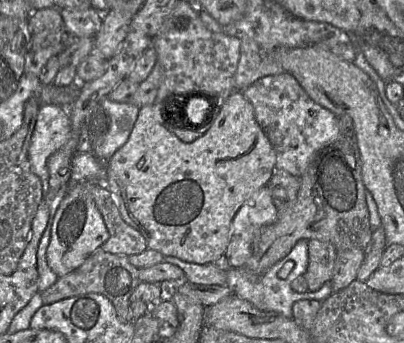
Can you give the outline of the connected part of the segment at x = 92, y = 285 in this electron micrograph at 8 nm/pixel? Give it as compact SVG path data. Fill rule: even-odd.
M99 248L88 256L80 267L59 277L55 284L41 293L41 297L43 304L49 305L73 296L101 294L111 301L120 320L132 322L130 297L140 282L139 268L129 262L128 256L112 254Z

